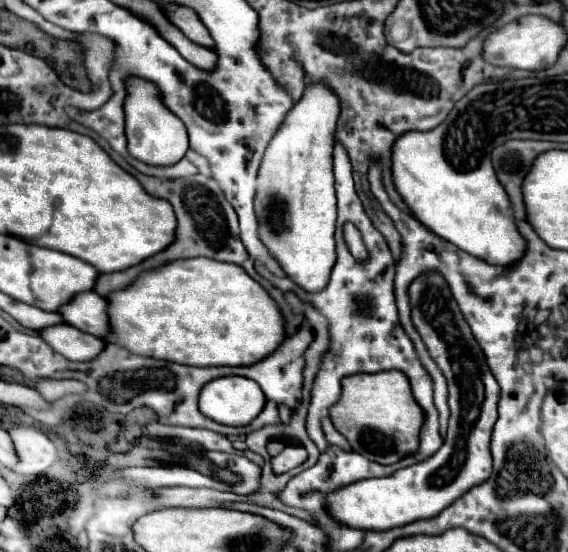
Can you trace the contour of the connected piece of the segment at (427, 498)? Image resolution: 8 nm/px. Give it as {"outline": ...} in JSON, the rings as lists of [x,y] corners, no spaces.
{"outline":[[[439,274],[419,276],[409,288],[409,296],[413,324],[449,382],[449,430],[443,446],[431,458],[397,470],[387,478],[359,480],[331,492],[327,498],[331,516],[351,528],[389,530],[421,518],[433,518],[465,494],[467,488],[473,488],[491,476],[489,442],[497,420],[499,384],[493,378],[457,302],[453,300],[449,286]]]}

